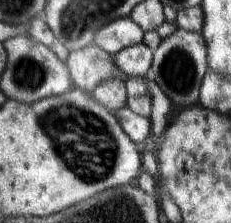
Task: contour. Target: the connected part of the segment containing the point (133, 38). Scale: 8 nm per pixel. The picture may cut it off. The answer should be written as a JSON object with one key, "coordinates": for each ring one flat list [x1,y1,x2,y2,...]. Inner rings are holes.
{"coordinates":[[127,17,103,27,98,32,94,44,115,55,125,48,142,43,144,35,145,31]]}

